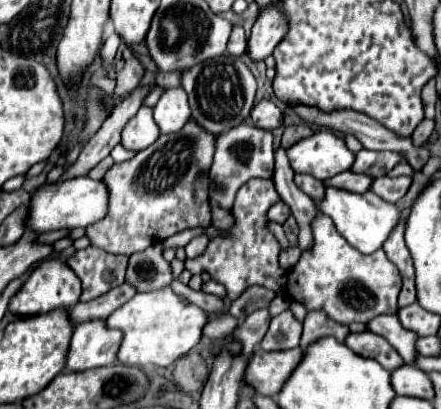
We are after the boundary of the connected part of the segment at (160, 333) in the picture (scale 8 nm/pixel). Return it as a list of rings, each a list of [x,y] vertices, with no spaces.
[[[162,288],[154,292],[134,294],[126,304],[114,310],[106,318],[106,328],[116,328],[122,332],[122,342],[118,348],[118,360],[128,366],[170,366],[176,358],[188,354],[202,336],[202,326],[206,324],[206,312],[202,308],[186,302],[172,288]]]

